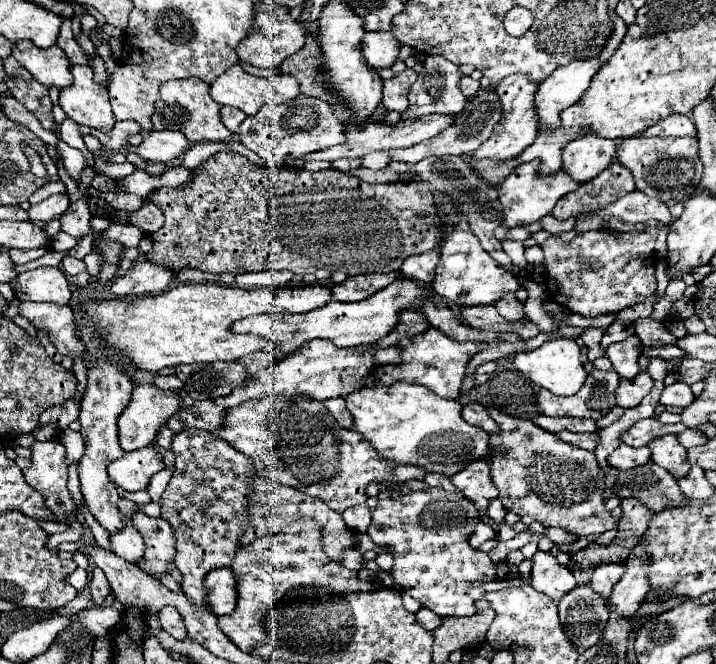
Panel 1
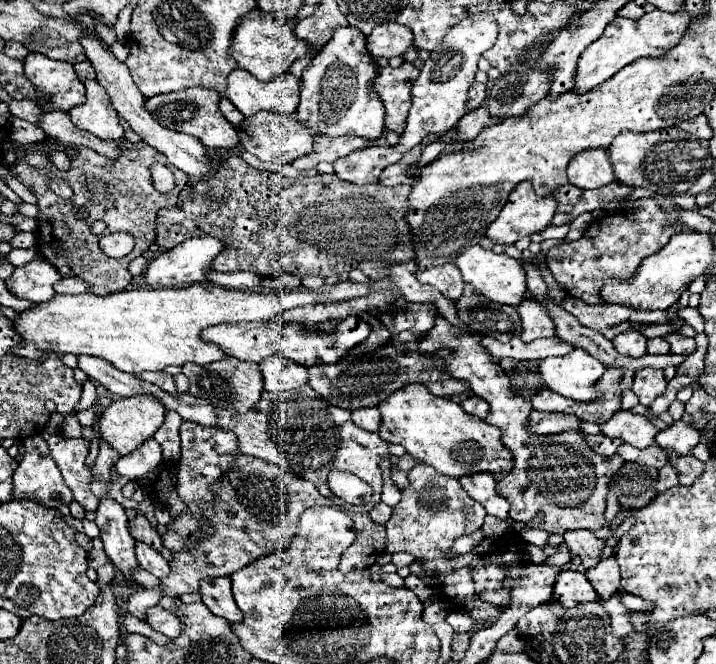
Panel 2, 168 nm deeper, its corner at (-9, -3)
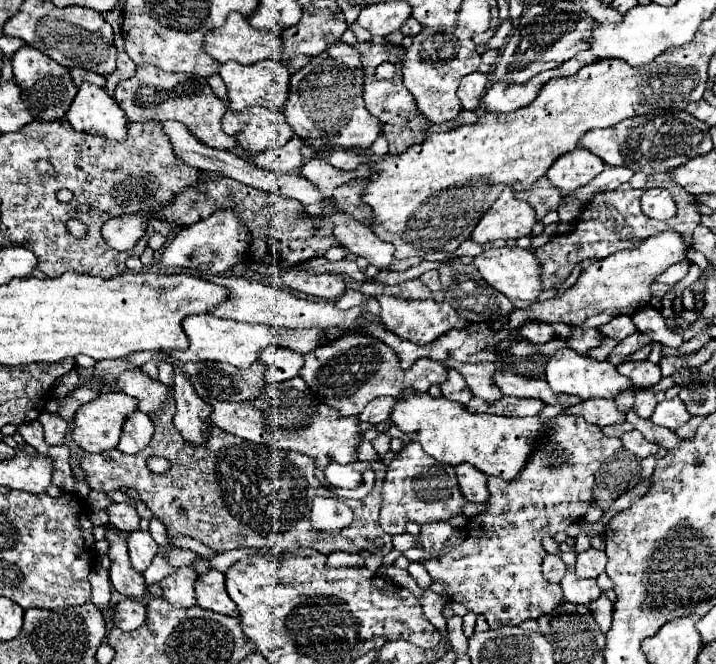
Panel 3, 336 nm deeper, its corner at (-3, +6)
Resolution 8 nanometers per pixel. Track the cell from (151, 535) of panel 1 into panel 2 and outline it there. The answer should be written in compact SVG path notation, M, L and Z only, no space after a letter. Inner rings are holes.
M134 517L134 519L128 523L128 529L130 529L130 535L132 535L136 541L144 541L146 545L150 545L150 547L156 549L156 551L162 549L162 539L160 539L160 535L156 533L156 529L150 527L150 523L148 523L146 517Z

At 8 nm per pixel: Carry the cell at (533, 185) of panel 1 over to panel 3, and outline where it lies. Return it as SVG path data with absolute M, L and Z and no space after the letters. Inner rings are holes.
M506 186L500 198L490 206L490 210L482 216L482 220L474 228L472 238L478 244L496 238L518 240L522 236L530 236L534 224L536 224L534 208L526 200L518 200L516 190Z

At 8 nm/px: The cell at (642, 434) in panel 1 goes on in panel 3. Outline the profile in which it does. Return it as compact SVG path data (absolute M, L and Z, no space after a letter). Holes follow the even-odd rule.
M590 398L584 404L572 406L568 414L582 416L586 422L596 424L600 428L626 422L626 412L620 412L616 400L608 400L608 398Z

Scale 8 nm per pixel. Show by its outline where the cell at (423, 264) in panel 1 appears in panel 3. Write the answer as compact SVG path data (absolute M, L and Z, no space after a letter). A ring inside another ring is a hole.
M430 270L430 272L424 272L422 276L420 276L420 280L434 292L434 298L438 296L438 292L442 290L440 288L440 274L438 274L438 270Z

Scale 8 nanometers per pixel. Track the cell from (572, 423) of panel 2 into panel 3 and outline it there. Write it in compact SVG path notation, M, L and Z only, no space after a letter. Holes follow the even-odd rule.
M504 396L498 402L482 402L480 398L472 398L466 408L468 410L478 410L478 412L488 412L488 414L500 414L500 416L510 416L510 418L526 418L526 416L540 416L542 408L546 404L542 400L534 398L512 398Z

